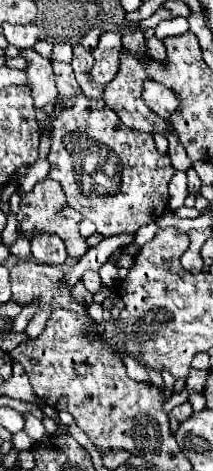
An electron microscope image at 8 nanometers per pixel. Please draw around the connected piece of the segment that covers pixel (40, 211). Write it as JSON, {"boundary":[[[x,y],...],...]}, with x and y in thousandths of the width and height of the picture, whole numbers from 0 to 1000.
{"boundary":[[[192,382],[155,408],[103,418],[89,448],[136,454],[136,476],[117,476],[127,488],[117,501],[146,505],[146,493],[192,493],[183,484],[211,484],[211,493],[258,493],[268,501],[296,501],[296,514],[315,522],[315,535],[333,548],[380,548],[408,535],[408,518],[390,501],[362,488],[352,467],[296,467],[268,459],[286,442],[305,442],[296,403],[258,382]]]}

